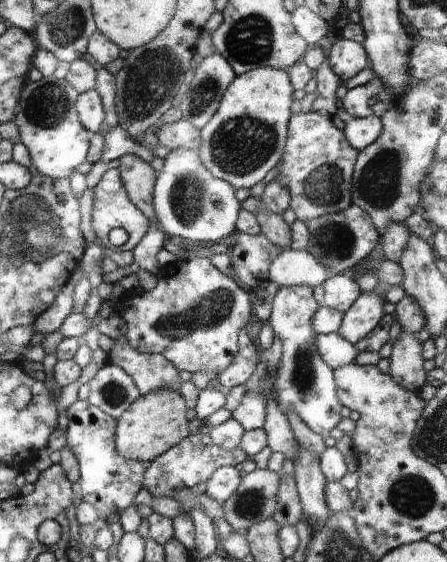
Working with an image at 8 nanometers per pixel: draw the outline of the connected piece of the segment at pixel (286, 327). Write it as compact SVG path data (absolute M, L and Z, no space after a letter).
M280 286L274 300L269 318L273 334L282 342L282 356L279 367L272 375L272 390L280 410L285 415L292 410L298 418L314 432L325 435L336 428L340 422L340 399L337 393L336 373L318 354L314 342L317 342L317 331L313 329L314 314L318 313L318 304L310 286Z

